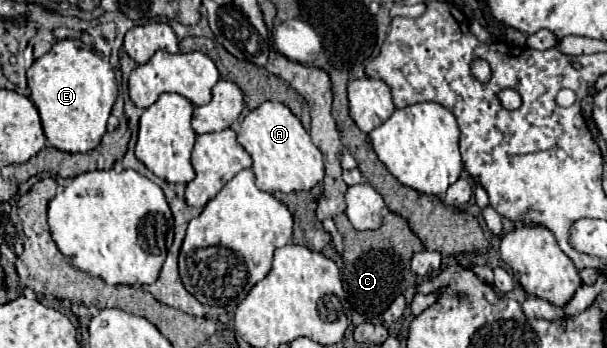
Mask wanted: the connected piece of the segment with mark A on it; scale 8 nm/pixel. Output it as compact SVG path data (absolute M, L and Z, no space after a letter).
M262 102L256 110L248 112L238 128L238 144L252 156L252 172L256 176L256 186L262 192L296 192L296 190L310 190L324 178L324 158L322 152L312 144L310 134L304 130L300 120L280 102Z

